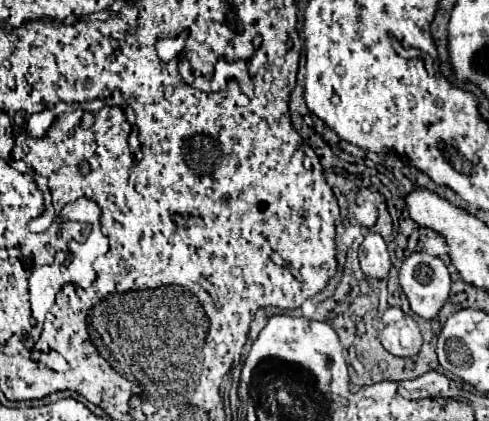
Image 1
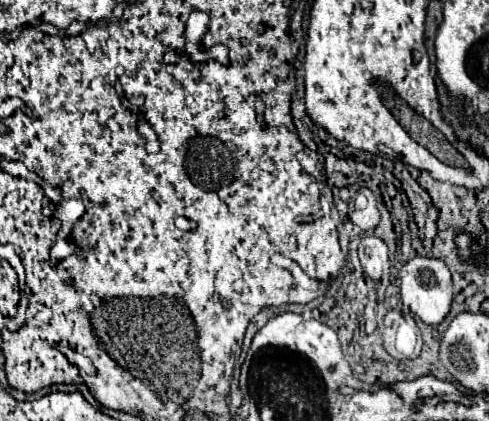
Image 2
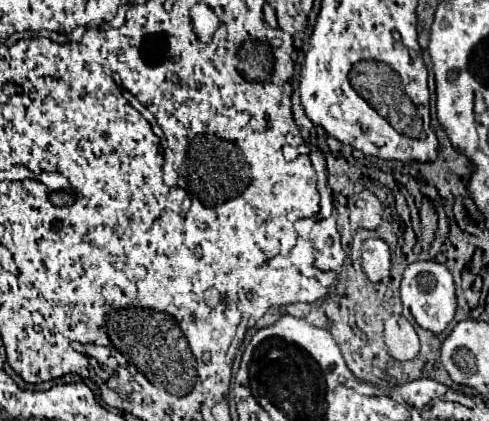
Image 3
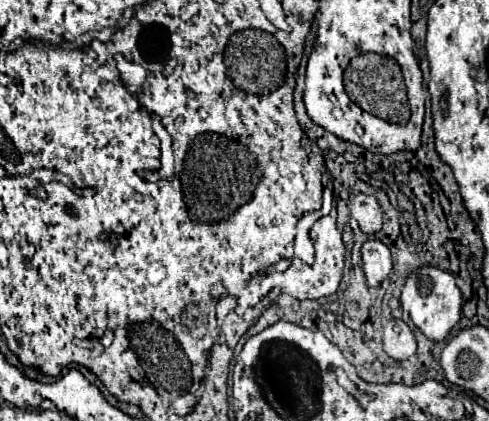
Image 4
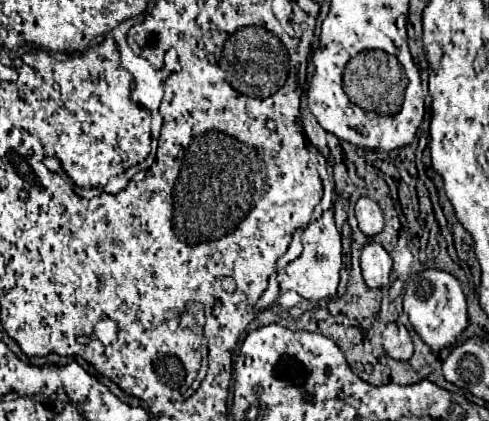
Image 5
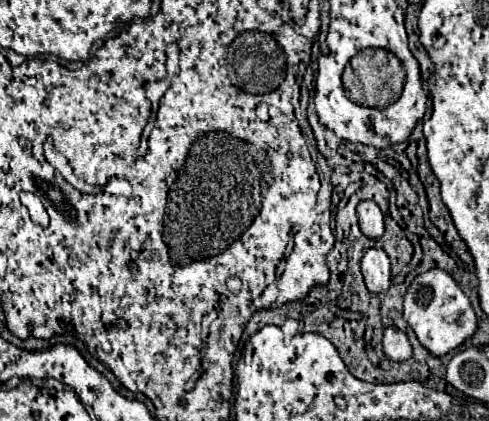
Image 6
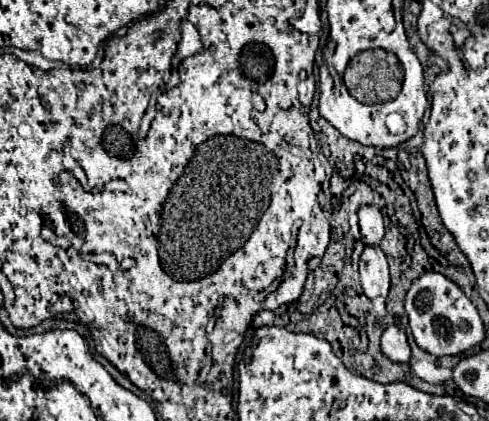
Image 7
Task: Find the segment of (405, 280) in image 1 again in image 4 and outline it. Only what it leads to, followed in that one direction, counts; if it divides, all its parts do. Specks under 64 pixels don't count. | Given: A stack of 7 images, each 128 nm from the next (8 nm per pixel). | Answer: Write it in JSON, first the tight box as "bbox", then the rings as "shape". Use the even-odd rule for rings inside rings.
{"bbox":[400,266,462,340],"shape":[[[422,266],[422,268],[414,270],[406,278],[400,302],[402,302],[402,308],[406,308],[410,312],[412,322],[430,340],[444,340],[462,316],[462,294],[454,282],[454,276],[436,266]]]}

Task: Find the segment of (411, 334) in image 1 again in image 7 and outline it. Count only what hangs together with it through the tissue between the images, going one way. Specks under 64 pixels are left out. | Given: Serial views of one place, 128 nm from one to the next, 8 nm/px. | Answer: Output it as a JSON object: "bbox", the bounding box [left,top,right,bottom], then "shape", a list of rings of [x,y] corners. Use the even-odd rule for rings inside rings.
{"bbox":[382,326,410,362],"shape":[[[388,326],[382,334],[382,352],[392,362],[408,362],[410,346],[406,340],[406,332],[398,326]]]}

